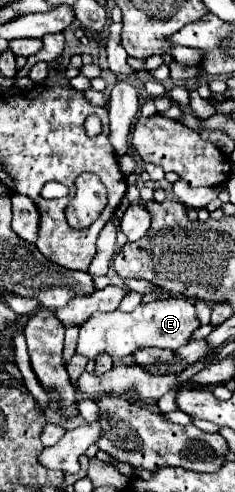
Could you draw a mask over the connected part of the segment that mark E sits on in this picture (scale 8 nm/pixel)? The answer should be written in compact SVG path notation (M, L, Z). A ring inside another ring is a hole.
M171 296L167 300L153 300L149 304L141 304L135 312L97 312L89 320L85 320L79 328L79 340L75 354L85 356L87 360L97 360L101 354L111 356L113 360L123 360L133 356L139 348L167 348L177 350L187 344L191 332L199 326L195 318L195 306L187 298Z

